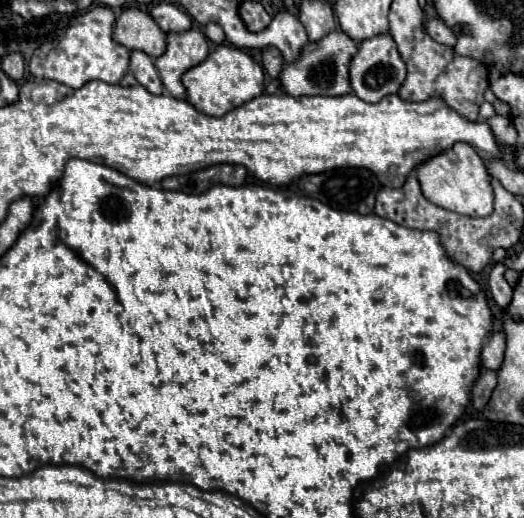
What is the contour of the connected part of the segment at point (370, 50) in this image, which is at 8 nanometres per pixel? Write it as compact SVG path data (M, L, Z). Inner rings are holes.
M383 33L383 35L375 35L371 39L365 39L361 43L357 57L351 61L349 75L351 75L353 93L367 103L375 103L401 89L401 85L407 77L407 67L405 67L405 61L399 57L399 49L397 49L393 37L389 33Z

